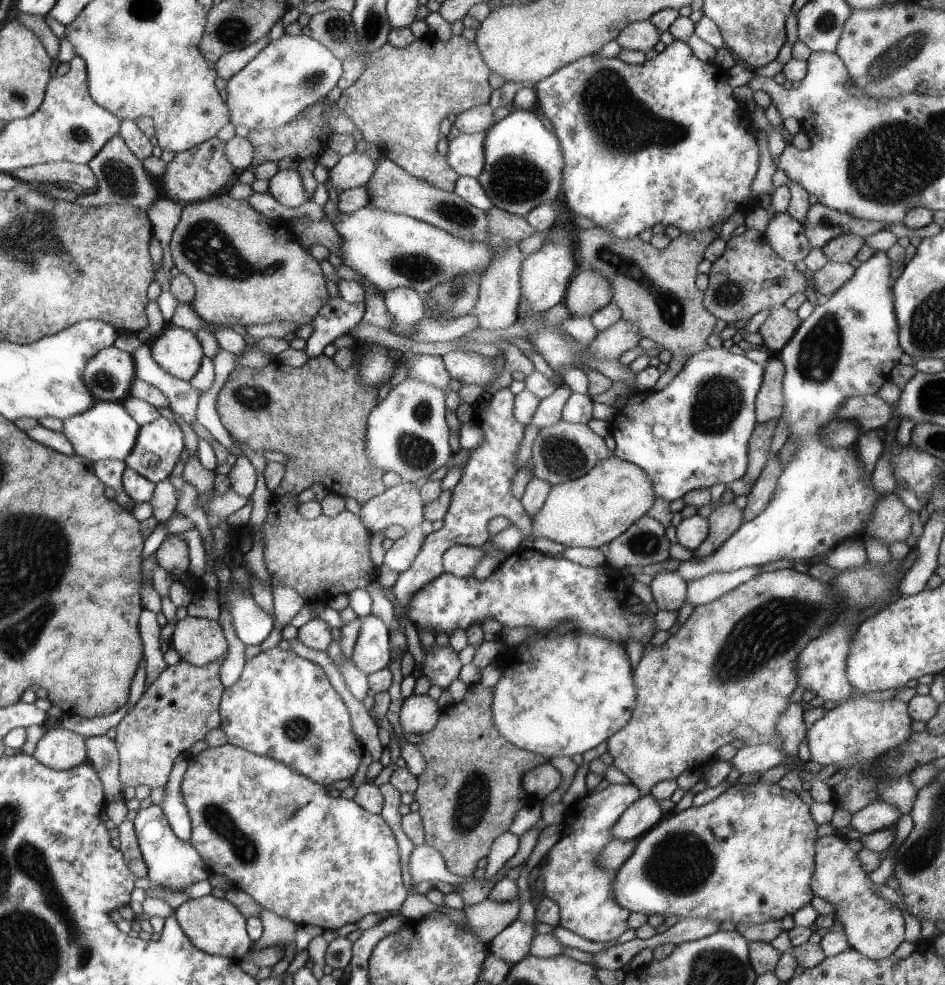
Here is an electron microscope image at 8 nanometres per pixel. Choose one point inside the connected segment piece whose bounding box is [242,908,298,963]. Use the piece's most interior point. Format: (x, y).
(276, 930)

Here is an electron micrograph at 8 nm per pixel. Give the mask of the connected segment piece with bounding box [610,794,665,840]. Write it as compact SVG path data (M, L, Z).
M651 794L643 795L622 814L611 830L610 839L641 838L664 817L659 801Z

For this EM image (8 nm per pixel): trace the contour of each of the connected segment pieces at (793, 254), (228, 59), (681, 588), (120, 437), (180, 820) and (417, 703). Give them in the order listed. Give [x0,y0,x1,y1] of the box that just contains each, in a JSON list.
[[764,212,811,263],[215,32,271,81],[649,572,687,612],[65,401,140,464],[161,753,193,841],[399,695,443,735]]

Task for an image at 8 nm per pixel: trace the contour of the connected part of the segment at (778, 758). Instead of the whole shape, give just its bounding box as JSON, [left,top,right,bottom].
[729,744,786,773]

